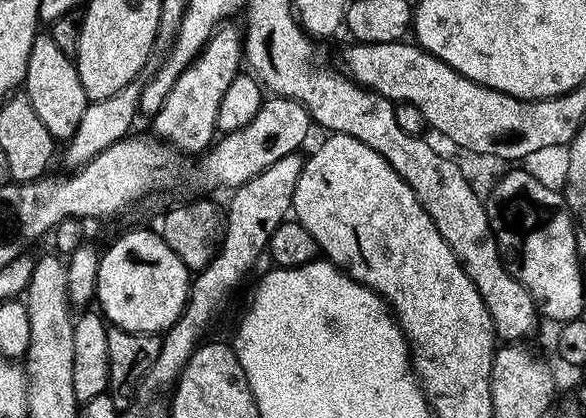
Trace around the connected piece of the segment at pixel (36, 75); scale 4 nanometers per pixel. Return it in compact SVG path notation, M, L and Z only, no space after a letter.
M48 34L35 36L32 50L28 54L24 91L27 98L36 106L40 122L54 136L55 141L66 142L73 135L81 120L82 112L88 105L88 97L78 77L78 65Z

